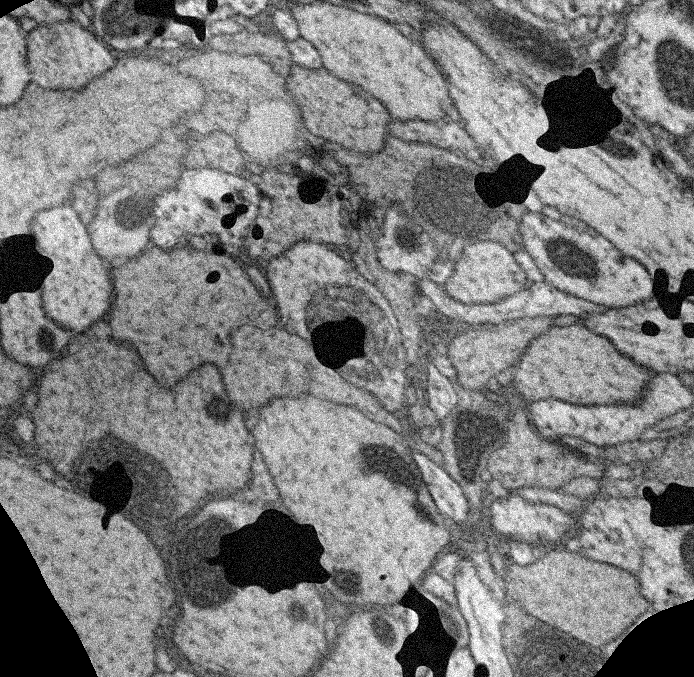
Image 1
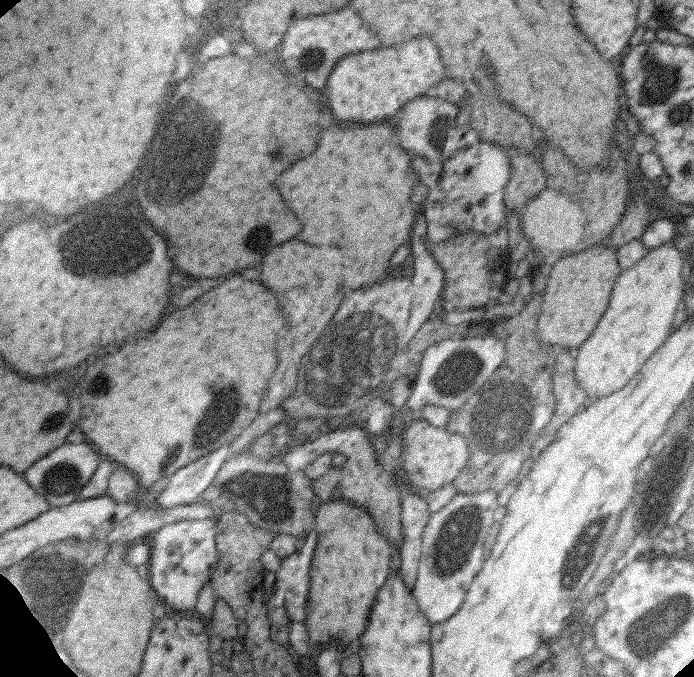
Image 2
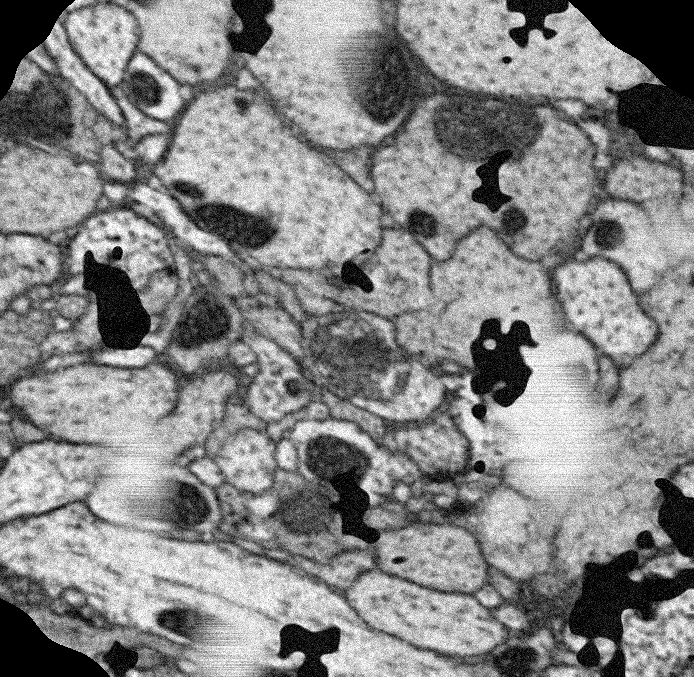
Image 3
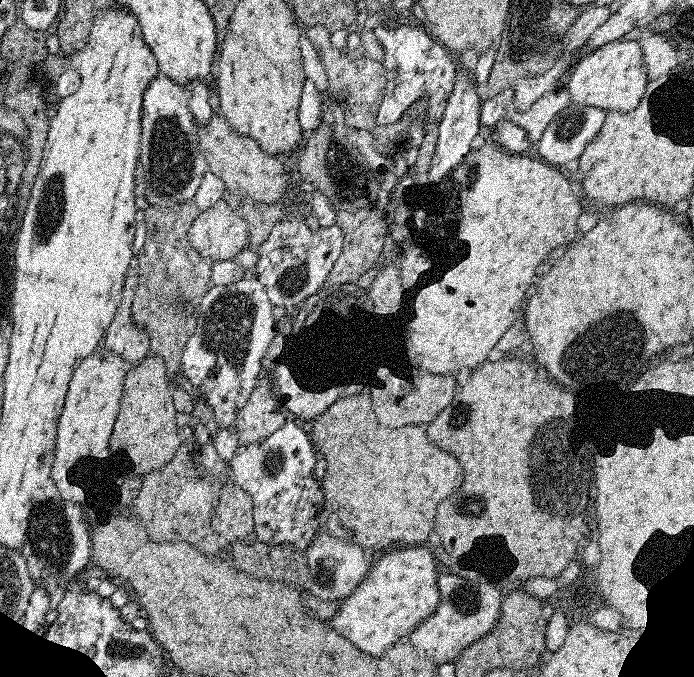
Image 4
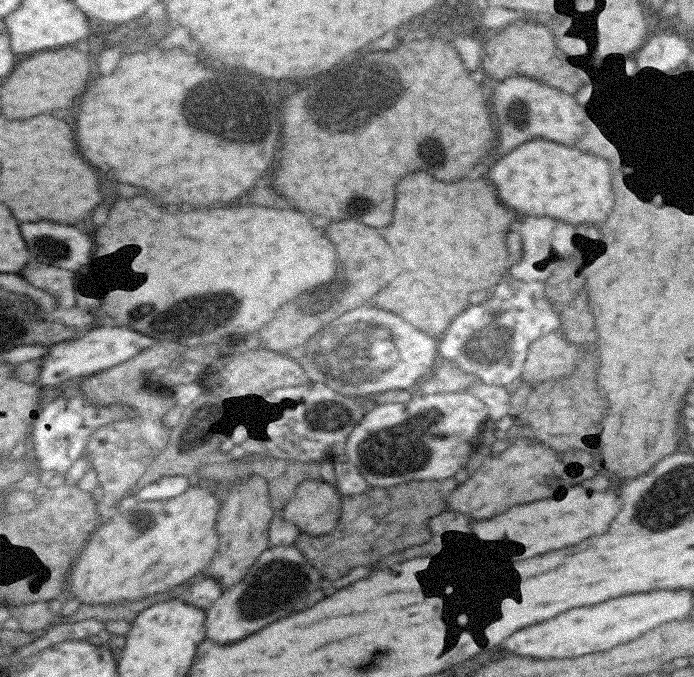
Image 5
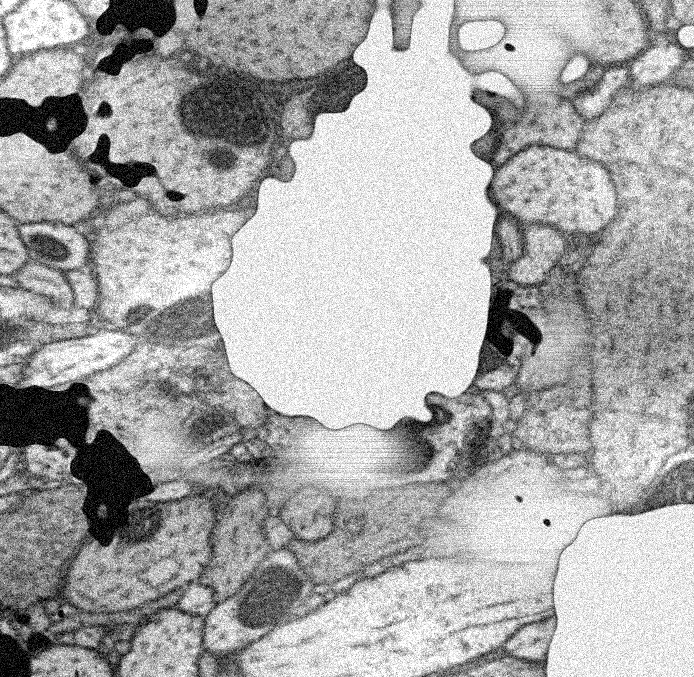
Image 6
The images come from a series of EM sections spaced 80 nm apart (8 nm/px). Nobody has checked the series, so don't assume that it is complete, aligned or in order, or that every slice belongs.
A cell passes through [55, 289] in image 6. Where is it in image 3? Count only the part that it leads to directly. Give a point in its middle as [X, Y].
[138, 125]

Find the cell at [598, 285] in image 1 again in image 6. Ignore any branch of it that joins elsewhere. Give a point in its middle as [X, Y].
[270, 599]

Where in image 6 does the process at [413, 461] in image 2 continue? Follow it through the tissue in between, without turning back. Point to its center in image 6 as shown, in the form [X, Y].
[309, 514]

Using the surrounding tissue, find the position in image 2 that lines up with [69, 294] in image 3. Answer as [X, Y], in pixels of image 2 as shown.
[217, 626]

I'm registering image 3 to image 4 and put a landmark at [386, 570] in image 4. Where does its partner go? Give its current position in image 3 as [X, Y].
[566, 315]

